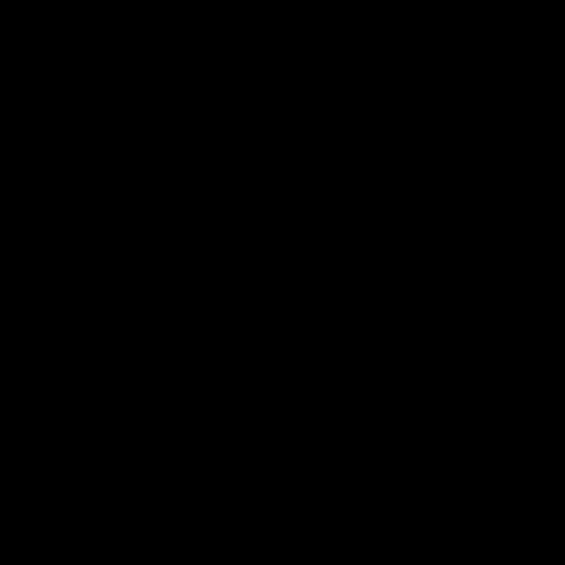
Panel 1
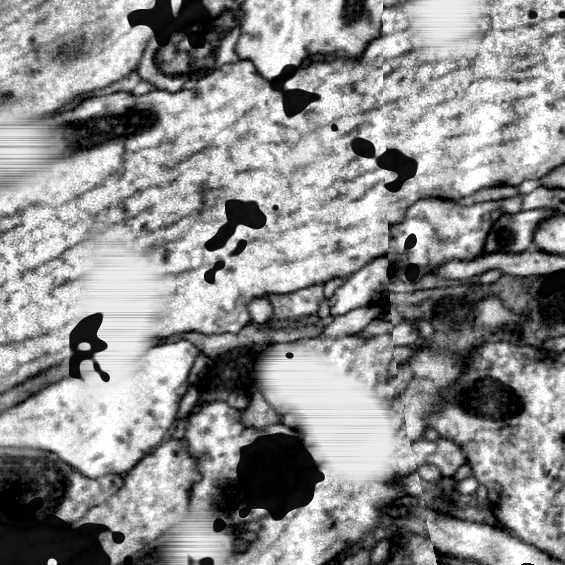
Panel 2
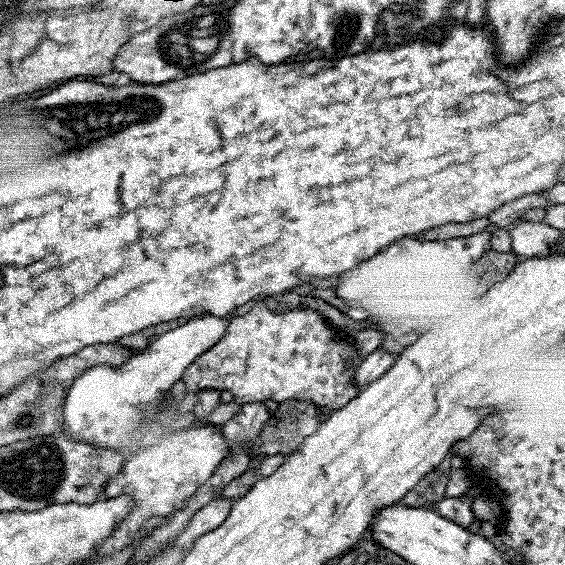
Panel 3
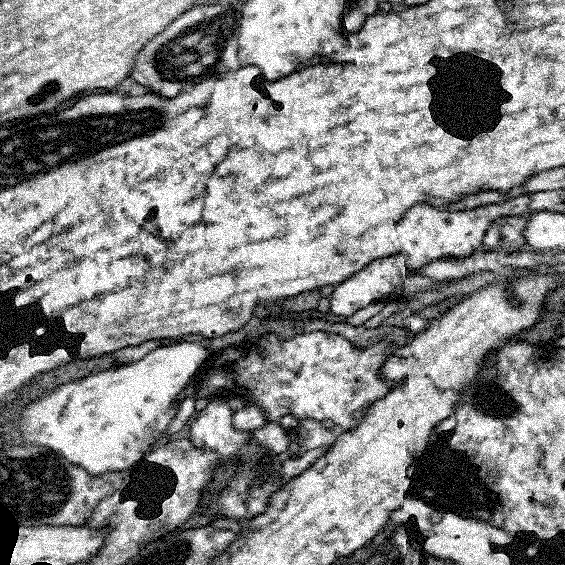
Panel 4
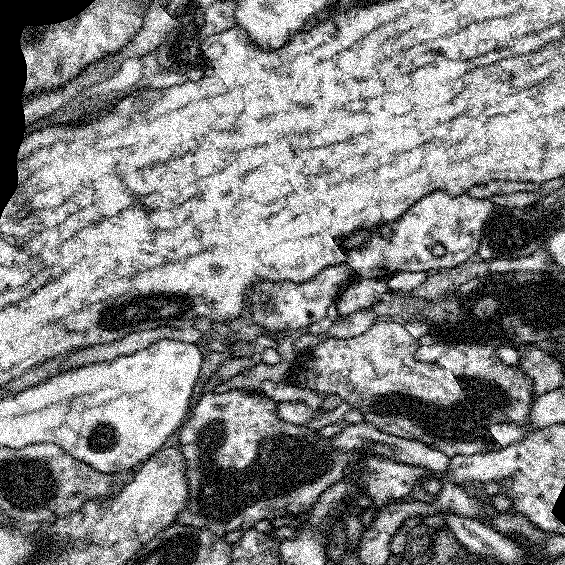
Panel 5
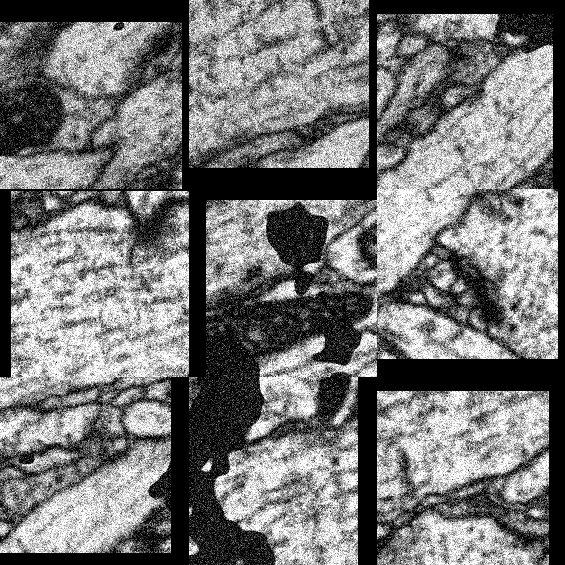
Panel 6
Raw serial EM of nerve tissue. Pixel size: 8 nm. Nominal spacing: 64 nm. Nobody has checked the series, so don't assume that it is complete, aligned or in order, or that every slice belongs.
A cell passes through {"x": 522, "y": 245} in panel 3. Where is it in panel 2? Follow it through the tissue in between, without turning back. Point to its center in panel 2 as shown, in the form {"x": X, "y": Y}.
{"x": 559, "y": 235}

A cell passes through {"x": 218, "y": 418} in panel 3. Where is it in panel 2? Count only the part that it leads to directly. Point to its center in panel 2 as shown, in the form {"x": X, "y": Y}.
{"x": 260, "y": 414}

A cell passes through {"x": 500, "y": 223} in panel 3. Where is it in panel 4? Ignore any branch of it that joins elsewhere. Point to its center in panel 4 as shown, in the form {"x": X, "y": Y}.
{"x": 564, "y": 177}

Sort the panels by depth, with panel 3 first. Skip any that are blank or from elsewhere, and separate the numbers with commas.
3, 6, 4, 2, 5

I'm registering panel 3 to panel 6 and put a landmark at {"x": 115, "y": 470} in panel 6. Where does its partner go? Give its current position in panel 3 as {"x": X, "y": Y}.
{"x": 510, "y": 294}

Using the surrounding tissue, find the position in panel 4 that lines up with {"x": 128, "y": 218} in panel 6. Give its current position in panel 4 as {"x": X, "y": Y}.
{"x": 492, "y": 12}

